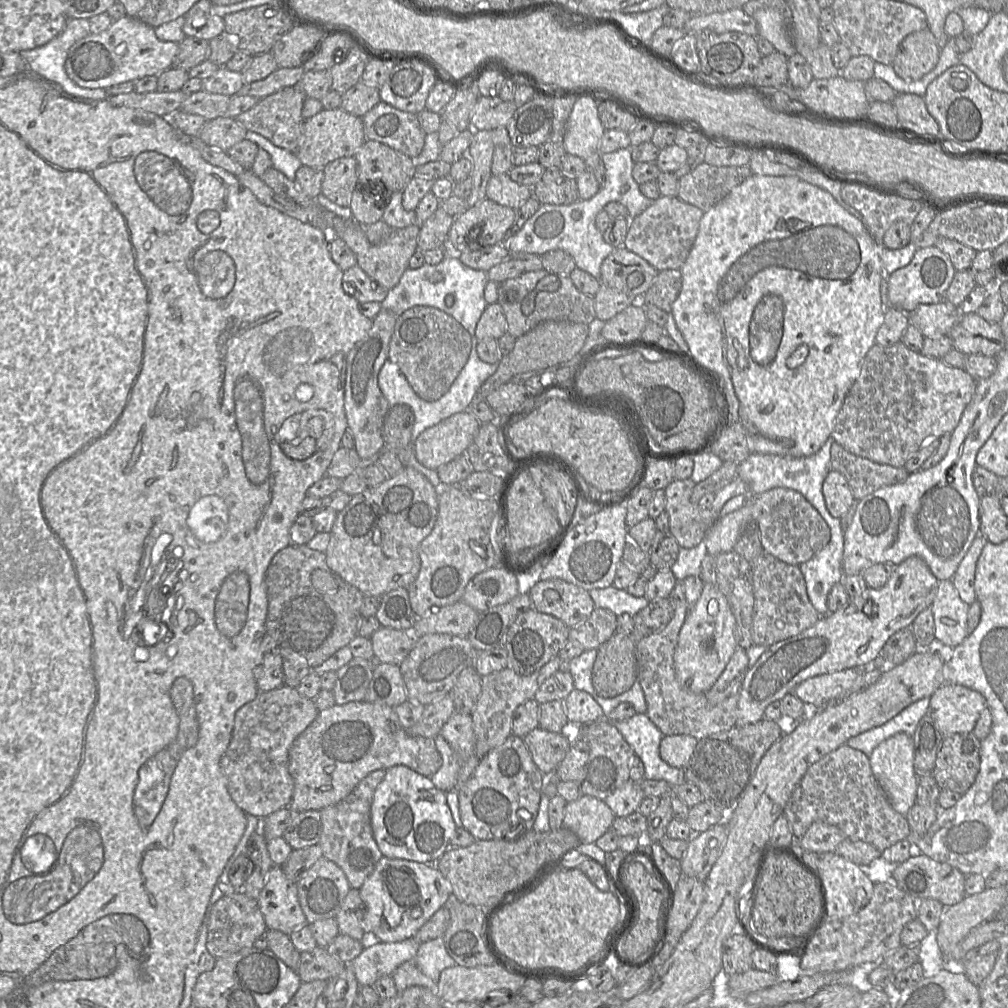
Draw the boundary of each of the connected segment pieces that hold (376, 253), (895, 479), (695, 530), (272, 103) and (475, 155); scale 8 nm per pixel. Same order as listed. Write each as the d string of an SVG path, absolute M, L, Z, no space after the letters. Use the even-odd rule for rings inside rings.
M335 215L333 219L333 235L330 237L341 238L355 254L357 266L379 285L392 289L400 281L403 273L409 267L410 258L416 252L418 232L419 224L393 229L384 242L372 244L368 241L360 224L354 219L344 219Z
M836 442L830 449L830 462L832 470L846 478L856 501L881 487L902 483L910 474L904 467L879 464L856 456Z
M691 478L673 480L664 489L669 530L683 548L693 548L702 542L719 518L712 508L702 508L690 501L695 484Z
M299 86L286 87L259 99L255 106L239 114L235 120L246 130L255 132L275 146L284 148L296 155L303 134L305 120L302 117L302 108L306 98L306 94Z
M488 130L474 131L467 156L472 162L472 190L467 198L468 208L486 198L486 187L492 175L491 165L495 144L492 132Z

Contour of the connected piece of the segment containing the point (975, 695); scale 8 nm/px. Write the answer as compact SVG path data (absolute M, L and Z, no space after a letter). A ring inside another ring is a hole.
M946 682L931 696L929 714L945 735L972 732L987 706L982 694L968 687Z

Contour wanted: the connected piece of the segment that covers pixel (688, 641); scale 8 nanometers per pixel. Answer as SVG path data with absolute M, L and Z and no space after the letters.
M706 583L699 599L680 629L674 651L674 669L679 684L693 693L705 693L723 672L738 645L736 620L725 596L717 587Z

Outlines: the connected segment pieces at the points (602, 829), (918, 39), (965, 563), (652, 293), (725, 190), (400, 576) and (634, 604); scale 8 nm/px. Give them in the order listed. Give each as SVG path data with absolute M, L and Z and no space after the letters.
M583 794L577 800L567 802L563 826L572 831L580 843L595 843L612 828L615 817L604 801Z
M929 28L913 32L901 42L891 64L906 82L921 79L938 63L940 48Z
M978 534L950 579L960 598L967 605L971 605L977 599L974 586L976 564L987 542L988 540L984 536Z
M665 269L658 272L651 286L641 297L642 305L655 305L671 312L671 307L682 287L682 274L679 269Z
M702 162L678 179L677 197L706 212L751 174L749 165L719 167Z
M405 466L393 477L377 486L351 496L348 504L337 512L325 550L328 566L364 596L381 596L397 588L408 588L416 579L420 566L419 545L432 531L438 514L435 486L418 470Z
M614 586L593 588L588 592L593 600L595 608L607 609L617 616L623 613L628 613L633 616L649 603L649 600L643 596L633 596L626 590L618 589Z

